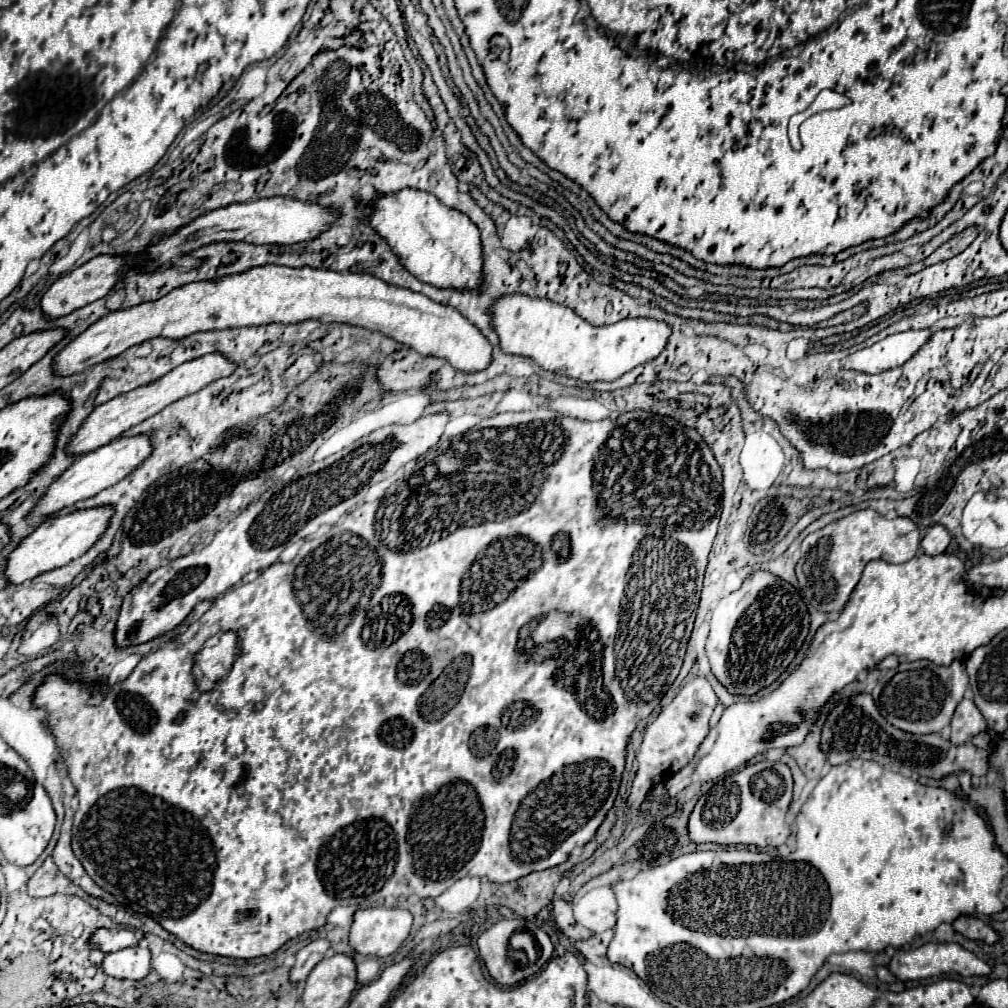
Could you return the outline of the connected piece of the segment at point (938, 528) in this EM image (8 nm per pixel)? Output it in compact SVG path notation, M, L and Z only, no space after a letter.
M931 525L927 529L927 533L923 535L921 539L921 549L927 553L927 555L937 555L937 553L943 553L949 545L951 537L947 533L947 529L943 525Z

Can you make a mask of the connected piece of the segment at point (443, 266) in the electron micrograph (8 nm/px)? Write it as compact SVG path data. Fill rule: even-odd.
M405 189L371 201L375 213L371 217L377 233L397 251L397 257L409 273L439 289L457 287L473 289L481 283L481 241L479 229L461 211L453 211L439 203L431 193Z

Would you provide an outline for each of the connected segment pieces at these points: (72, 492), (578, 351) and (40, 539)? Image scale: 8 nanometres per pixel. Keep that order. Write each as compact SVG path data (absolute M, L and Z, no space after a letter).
M137 435L137 437L115 439L113 443L109 443L109 447L99 447L97 451L91 451L89 455L75 459L75 463L47 487L45 495L35 503L35 507L27 515L27 519L49 517L65 507L75 505L77 501L83 501L83 499L97 495L99 491L125 479L125 475L129 475L129 471L133 471L133 467L137 467L137 463L141 463L141 459L145 459L145 455L149 455L149 451L151 451L149 435Z
M525 293L501 295L493 301L493 331L499 335L501 351L533 359L539 367L573 377L577 381L615 381L637 365L655 359L667 345L671 329L667 323L637 317L613 325L595 327L581 319L573 309L549 299L529 297Z
M97 507L97 509L89 509L89 511L75 511L69 515L59 515L59 517L51 517L45 519L31 535L27 535L9 555L5 561L5 579L11 587L17 587L25 581L31 581L51 569L63 567L69 561L81 557L85 551L89 551L89 547L93 547L93 543L103 535L107 523L109 523L109 515L113 515L113 511L109 511L109 507Z

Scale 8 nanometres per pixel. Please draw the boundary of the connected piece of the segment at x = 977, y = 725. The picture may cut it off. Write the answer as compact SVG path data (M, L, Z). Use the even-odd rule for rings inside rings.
M963 699L951 721L951 743L967 743L985 729L985 719L977 705L971 699Z

